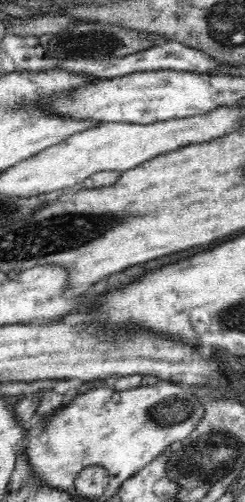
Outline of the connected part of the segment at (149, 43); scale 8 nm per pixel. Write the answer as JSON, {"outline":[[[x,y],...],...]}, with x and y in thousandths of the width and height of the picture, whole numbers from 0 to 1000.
{"outline":[[[314,44],[294,56],[233,66],[180,66],[155,72],[167,94],[216,118],[404,118],[510,114],[563,102],[673,86],[665,68],[571,64],[482,48],[420,44]]]}

